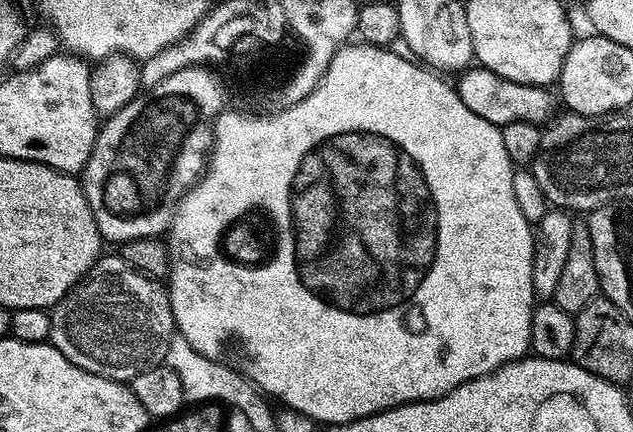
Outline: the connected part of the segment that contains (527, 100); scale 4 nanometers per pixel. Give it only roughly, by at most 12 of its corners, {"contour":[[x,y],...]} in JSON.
{"contour":[[471,67],[456,88],[464,107],[501,127],[542,127],[555,116],[549,88]]}

